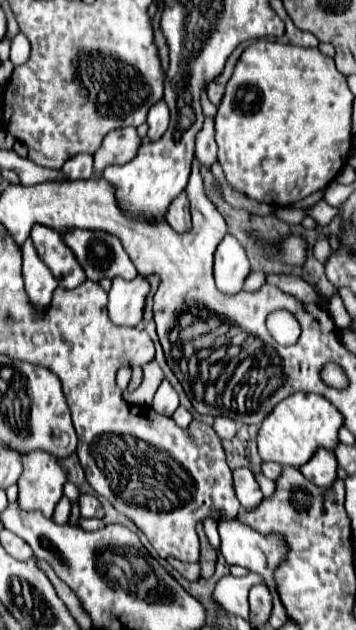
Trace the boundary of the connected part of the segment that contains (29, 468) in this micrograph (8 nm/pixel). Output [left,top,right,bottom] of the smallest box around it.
[19,451,67,519]

